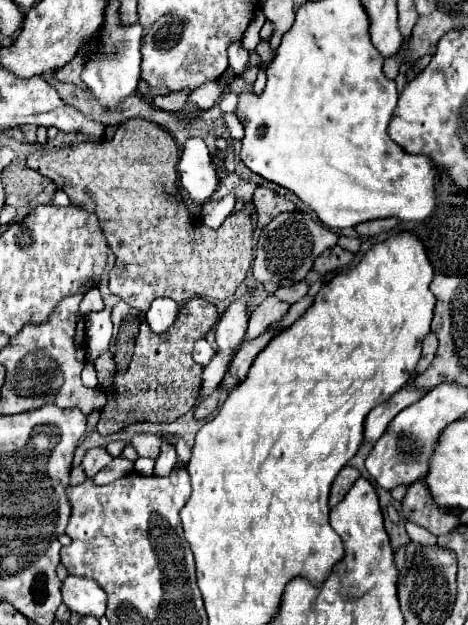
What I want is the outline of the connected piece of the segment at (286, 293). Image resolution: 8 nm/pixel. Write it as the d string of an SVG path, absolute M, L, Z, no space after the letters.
M296 282L296 284L292 284L292 286L280 286L280 288L274 292L274 296L276 296L278 300L282 300L282 302L294 304L294 302L298 302L300 298L304 298L306 292L308 292L308 284L306 284L306 282Z

